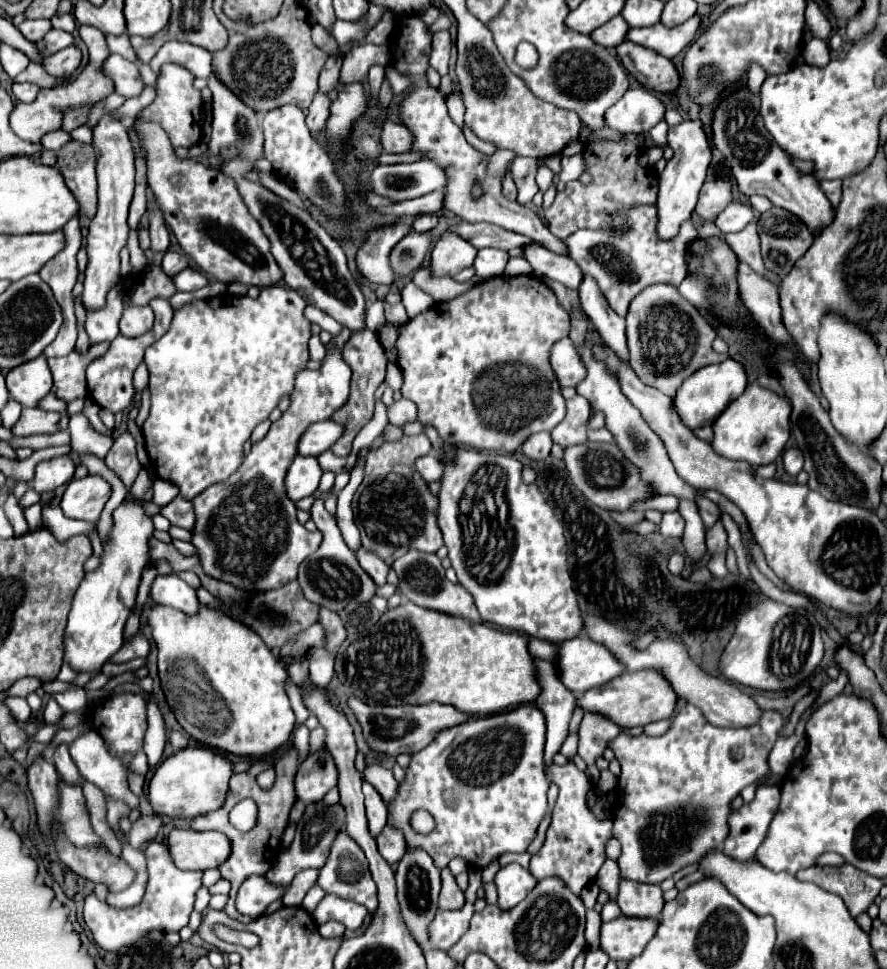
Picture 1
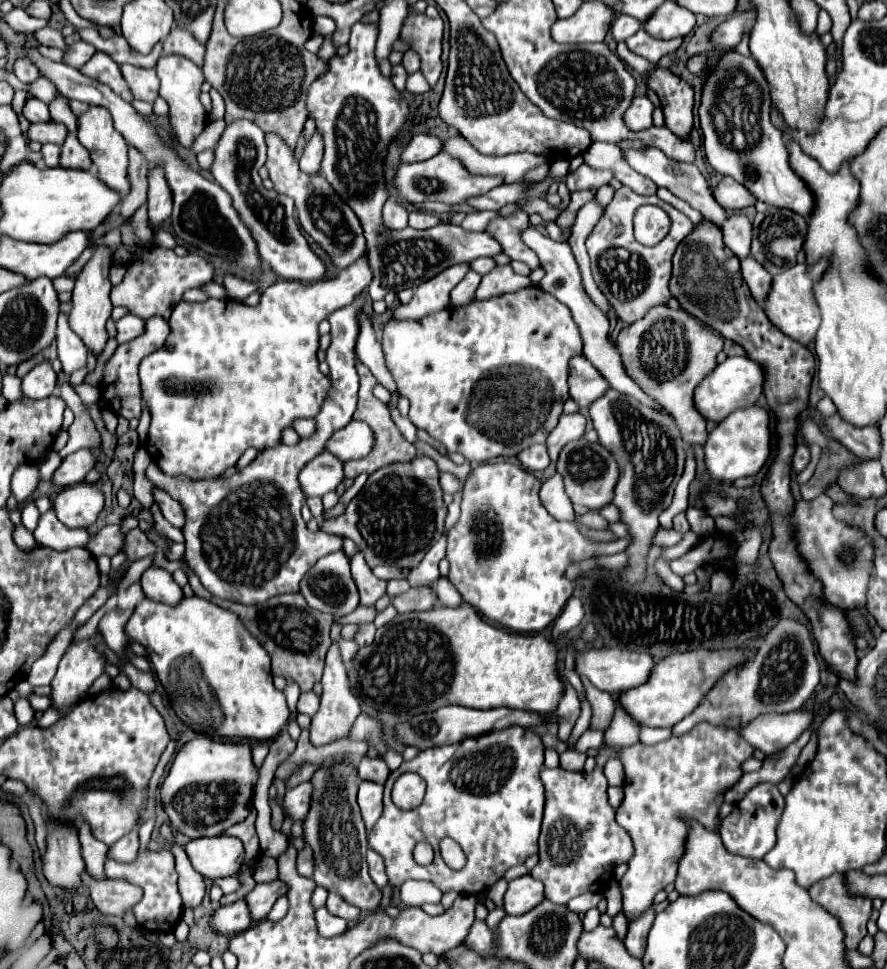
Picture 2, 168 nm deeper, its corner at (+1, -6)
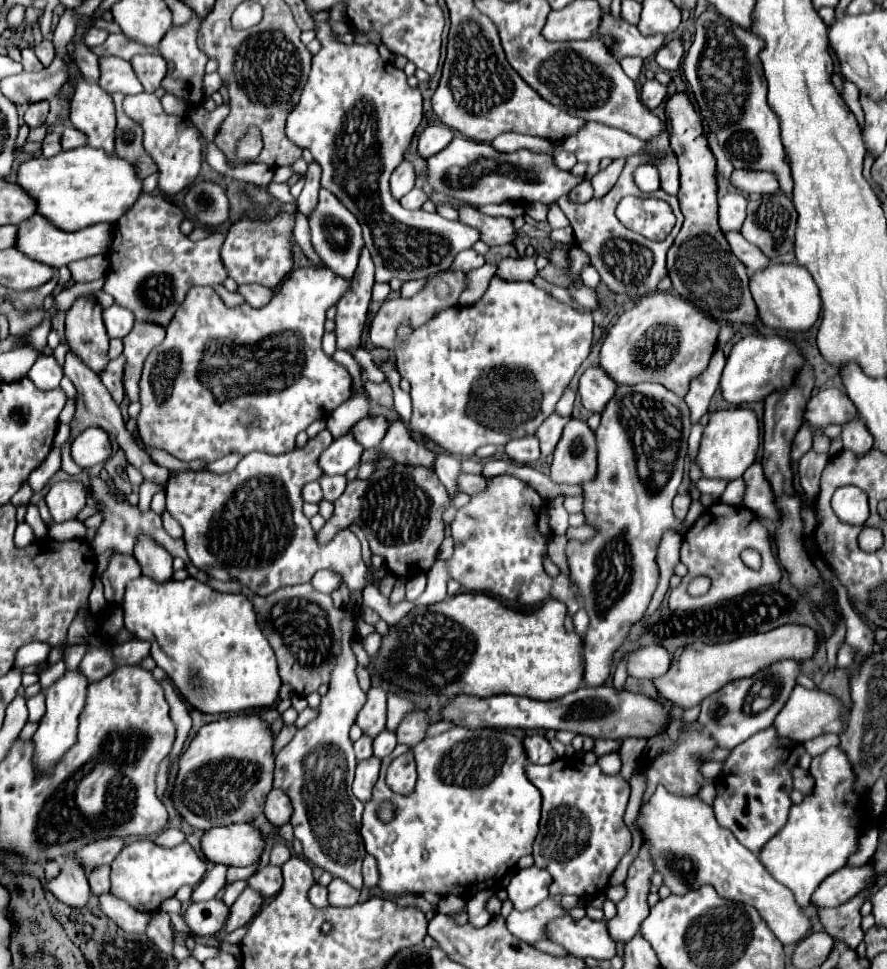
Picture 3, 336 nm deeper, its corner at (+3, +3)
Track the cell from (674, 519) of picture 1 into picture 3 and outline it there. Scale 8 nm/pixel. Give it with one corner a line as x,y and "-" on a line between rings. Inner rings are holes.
678,493
676,499
674,499
674,515
678,519
684,519
686,513
688,513
688,507
690,507
690,495
688,493

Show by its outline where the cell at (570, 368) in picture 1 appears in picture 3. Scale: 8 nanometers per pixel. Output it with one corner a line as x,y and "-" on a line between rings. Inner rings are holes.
590,367
580,377
578,393
582,397
582,405
590,413
602,413
608,405
608,401
616,393
616,383
608,379
608,375
600,367

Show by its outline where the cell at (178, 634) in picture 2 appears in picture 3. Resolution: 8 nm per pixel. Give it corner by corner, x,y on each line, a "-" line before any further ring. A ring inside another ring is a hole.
140,575
126,585
122,599
124,627
134,631
138,639
152,643
152,657
160,669
168,673
182,697
202,713
234,713
252,707
272,707
278,701
280,675
274,651
256,619
256,611
242,593
220,593
206,583
188,577
184,581
168,579
158,583

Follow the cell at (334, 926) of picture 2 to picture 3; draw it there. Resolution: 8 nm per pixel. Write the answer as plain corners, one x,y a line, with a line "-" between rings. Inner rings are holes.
314,883
314,885
310,887
310,891
308,891
308,899
310,899
310,903
312,903
314,907
328,907
326,895
328,895
326,887
322,887
322,885
318,885
318,883

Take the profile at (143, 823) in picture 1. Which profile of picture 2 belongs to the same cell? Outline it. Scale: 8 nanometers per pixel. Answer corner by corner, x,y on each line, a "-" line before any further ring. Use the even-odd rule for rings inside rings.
132,830
132,832
128,832
122,840
118,840
118,842
108,850
108,856
114,858
114,860
118,860
118,862
132,862
132,860
136,860
138,850
140,850
138,830

